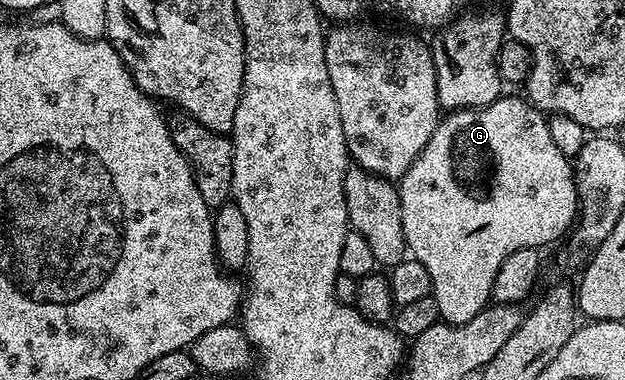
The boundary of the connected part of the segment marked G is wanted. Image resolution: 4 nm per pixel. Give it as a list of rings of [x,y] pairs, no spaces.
[[[501,96],[493,104],[481,108],[453,110],[444,113],[439,119],[433,136],[429,136],[429,144],[425,144],[425,148],[419,153],[417,160],[413,160],[411,167],[403,173],[402,178],[398,179],[397,182],[407,249],[410,257],[416,258],[421,264],[425,264],[431,281],[430,297],[435,299],[440,319],[451,326],[460,326],[473,320],[473,316],[480,314],[489,305],[493,298],[493,284],[497,280],[499,266],[505,264],[505,260],[509,256],[513,256],[513,252],[544,248],[543,246],[557,241],[559,237],[562,239],[572,229],[577,218],[579,197],[575,191],[575,171],[569,159],[557,149],[557,144],[553,144],[553,136],[549,136],[548,115],[531,105],[526,97],[507,97]]]

